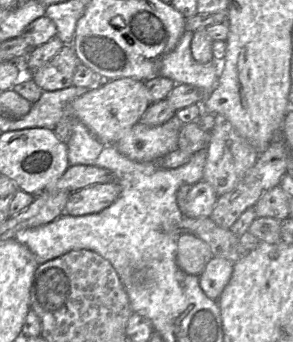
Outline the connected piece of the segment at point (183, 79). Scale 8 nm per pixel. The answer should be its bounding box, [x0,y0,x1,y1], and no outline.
[160,31,224,98]

